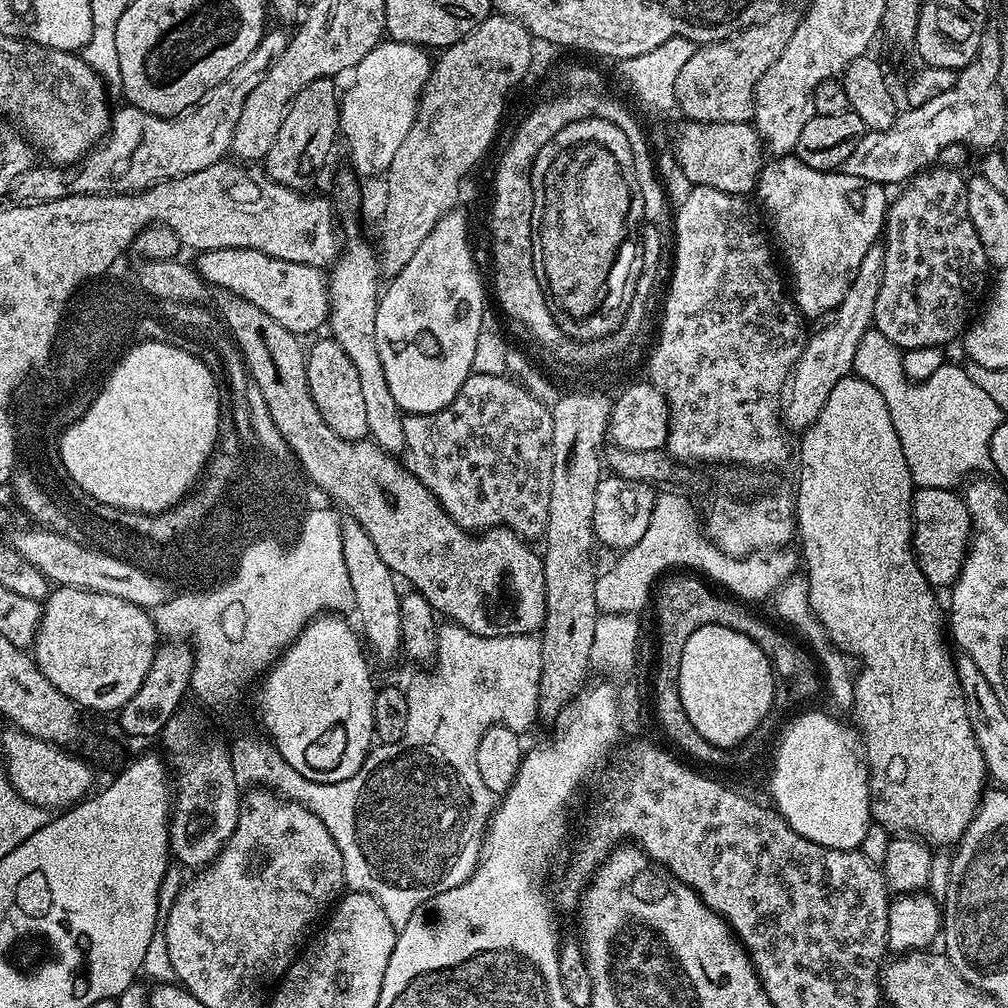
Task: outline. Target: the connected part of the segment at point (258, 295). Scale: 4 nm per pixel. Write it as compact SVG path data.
M223 248L199 253L194 267L205 284L213 289L221 288L254 302L258 310L266 310L286 330L297 336L307 337L307 332L323 329L328 322L328 281L319 268L311 268L298 262L282 262L262 254L262 250Z

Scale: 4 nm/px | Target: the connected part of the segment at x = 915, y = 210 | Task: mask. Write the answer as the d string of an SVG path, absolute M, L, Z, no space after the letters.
M939 166L929 167L925 171L916 173L911 180L907 181L907 183L899 189L899 192L901 191L900 197L898 197L897 200L895 197L888 205L884 222L884 231L882 233L882 243L884 246L882 290L878 290L878 300L875 303L873 314L873 325L875 331L882 333L891 344L903 351L920 349L922 346L945 347L948 345L947 343L954 338L959 339L967 327L969 318L975 313L974 308L976 303L978 303L977 306L981 303L982 297L985 295L986 289L990 284L990 265L986 258L986 250L982 250L982 242L978 242L978 234L974 230L974 222L970 222L970 210L966 210L968 180L960 176L963 175L955 168L942 168Z

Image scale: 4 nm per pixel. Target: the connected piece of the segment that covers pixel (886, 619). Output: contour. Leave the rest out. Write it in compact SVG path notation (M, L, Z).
M849 374L843 376L830 390L830 398L826 398L826 406L822 406L822 414L808 428L803 429L800 440L800 485L794 491L794 511L798 525L799 551L802 553L802 564L808 567L808 597L816 620L824 628L829 641L839 651L859 661L856 674L856 689L854 690L854 709L856 708L856 724L862 737L862 752L866 757L868 769L868 805L872 807L872 820L881 824L890 834L911 834L923 838L932 846L955 846L960 843L960 837L970 826L977 808L982 803L982 793L986 785L988 767L982 758L982 750L978 750L978 742L974 738L974 730L970 730L970 718L966 714L964 692L960 689L956 662L953 653L948 653L944 645L946 640L946 616L940 613L940 604L936 601L937 593L932 583L922 574L916 561L914 551L914 485L912 469L902 454L902 442L896 433L894 422L890 418L890 410L886 398L878 394L870 382L860 376Z

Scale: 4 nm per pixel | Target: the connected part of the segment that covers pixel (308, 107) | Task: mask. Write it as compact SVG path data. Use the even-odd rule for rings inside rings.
M331 79L315 80L310 86L302 86L296 97L292 99L292 105L286 110L282 118L282 126L278 126L278 138L274 138L274 146L264 155L262 167L272 181L287 188L293 188L295 192L304 192L316 180L320 167L328 160L332 152L332 143L337 143L340 130L340 97L341 93Z

